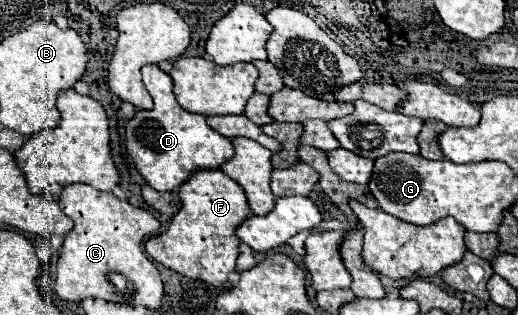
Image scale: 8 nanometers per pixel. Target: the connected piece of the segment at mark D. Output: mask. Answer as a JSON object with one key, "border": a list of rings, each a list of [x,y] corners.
{"border":[[[159,66],[143,68],[143,84],[147,86],[155,108],[139,110],[135,118],[127,124],[127,150],[141,172],[141,176],[159,192],[179,192],[179,186],[191,178],[197,170],[217,170],[221,164],[233,158],[233,142],[225,136],[219,136],[213,128],[207,126],[203,116],[185,112],[173,94],[173,80],[169,74],[159,70]]]}

